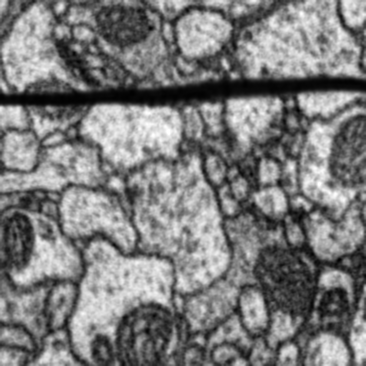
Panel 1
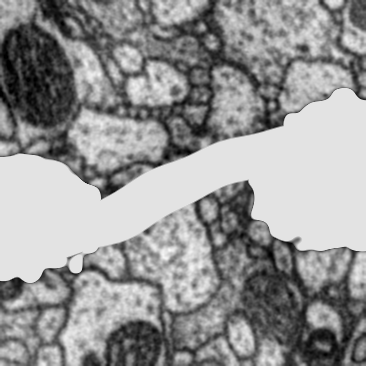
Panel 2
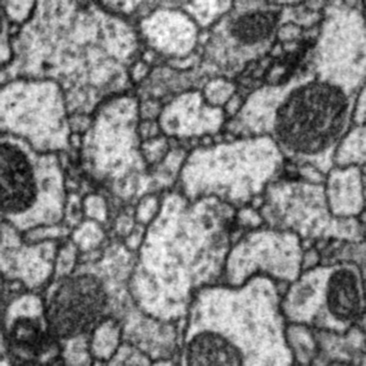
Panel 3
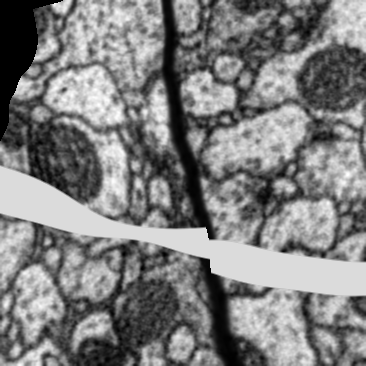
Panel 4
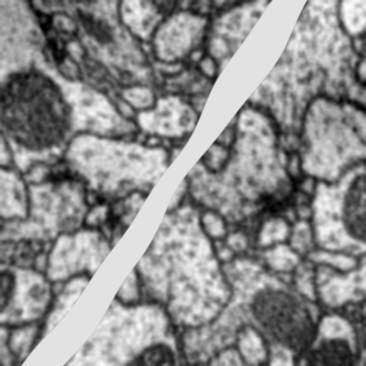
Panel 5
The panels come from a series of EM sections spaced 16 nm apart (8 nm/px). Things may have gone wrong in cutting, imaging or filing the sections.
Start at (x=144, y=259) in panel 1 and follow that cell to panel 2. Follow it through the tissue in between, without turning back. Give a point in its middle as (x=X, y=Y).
(x=114, y=343)

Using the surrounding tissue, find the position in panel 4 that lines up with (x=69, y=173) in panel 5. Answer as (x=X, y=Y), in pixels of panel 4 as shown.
(x=312, y=136)

